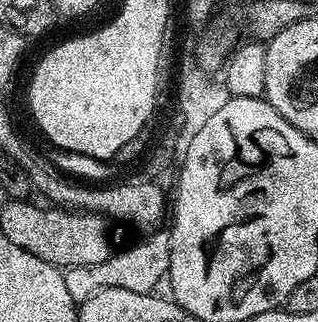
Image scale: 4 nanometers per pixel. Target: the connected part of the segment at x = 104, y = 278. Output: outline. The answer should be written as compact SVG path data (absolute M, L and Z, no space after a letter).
M160 227L147 234L146 239L110 257L98 264L85 264L84 267L68 267L64 272L66 288L72 299L81 305L96 291L108 287L123 287L137 293L153 292L156 285L169 274L171 263L171 233L169 228Z

